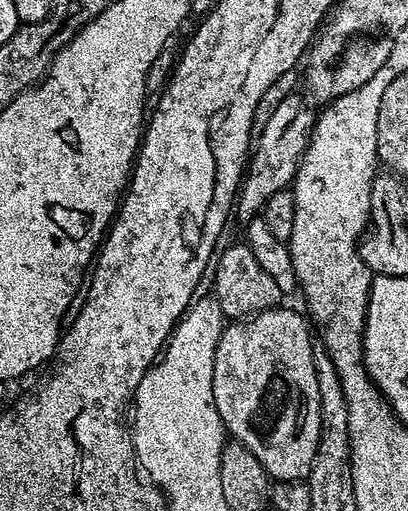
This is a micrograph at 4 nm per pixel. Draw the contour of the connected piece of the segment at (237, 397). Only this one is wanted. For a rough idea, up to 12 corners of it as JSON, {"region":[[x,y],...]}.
{"region":[[224,325],[213,400],[268,478],[306,479],[321,436],[312,327]]}

